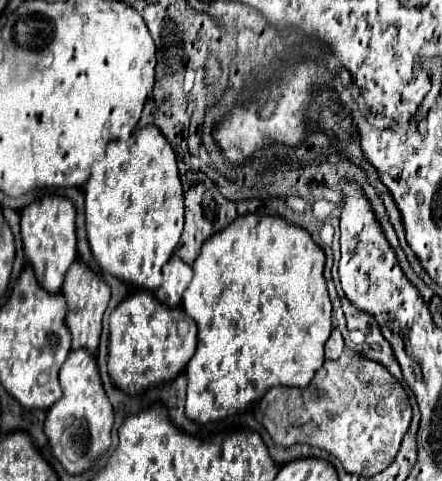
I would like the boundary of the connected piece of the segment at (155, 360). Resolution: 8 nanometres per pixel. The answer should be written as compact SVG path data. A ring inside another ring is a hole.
M149 290L127 296L109 318L109 376L127 394L173 380L191 360L197 346L197 324L181 310L155 300Z

